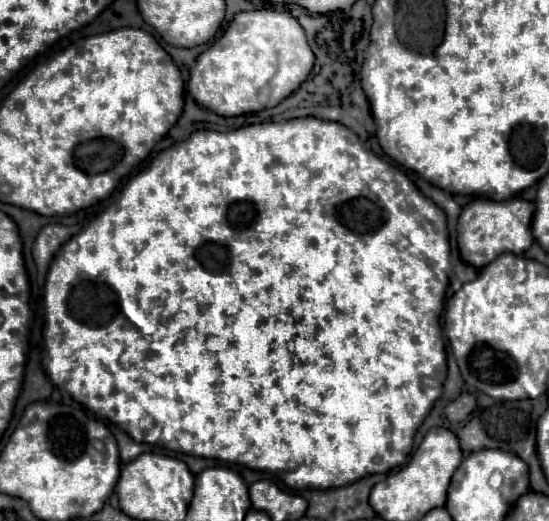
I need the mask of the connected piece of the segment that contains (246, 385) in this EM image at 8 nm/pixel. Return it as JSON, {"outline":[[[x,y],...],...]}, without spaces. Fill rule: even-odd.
{"outline":[[[299,117],[299,119],[283,121],[283,123],[247,125],[247,127],[235,129],[235,131],[227,131],[227,133],[219,133],[219,131],[195,131],[195,133],[189,135],[189,139],[185,139],[185,141],[169,147],[169,149],[163,149],[151,161],[151,165],[145,171],[141,171],[139,175],[135,175],[123,187],[119,199],[113,201],[107,209],[93,218],[89,223],[81,233],[77,233],[77,235],[67,241],[61,247],[58,254],[55,255],[54,261],[51,263],[51,267],[49,267],[49,273],[47,273],[45,297],[43,297],[45,299],[45,329],[43,329],[43,339],[45,339],[45,347],[47,347],[45,371],[47,371],[49,379],[57,387],[67,389],[67,393],[77,403],[80,403],[101,419],[106,419],[107,421],[111,421],[111,423],[115,423],[115,425],[119,425],[131,439],[135,439],[139,443],[151,443],[155,439],[155,435],[161,435],[161,445],[159,447],[165,447],[165,449],[171,449],[173,451],[173,443],[177,443],[177,453],[189,453],[189,455],[195,455],[195,457],[221,459],[221,461],[229,461],[229,463],[239,463],[239,465],[245,465],[245,467],[251,467],[251,469],[257,469],[257,471],[287,473],[287,483],[285,485],[289,485],[291,489],[329,489],[329,487],[343,487],[343,485],[353,483],[353,481],[357,481],[357,479],[361,479],[365,475],[385,473],[385,471],[389,471],[389,469],[399,467],[401,463],[405,463],[405,459],[407,459],[407,455],[411,453],[411,447],[413,447],[413,435],[415,435],[417,427],[423,423],[423,417],[431,411],[435,399],[441,395],[443,381],[445,381],[445,375],[447,375],[445,343],[443,343],[443,333],[441,333],[441,325],[439,325],[439,317],[443,314],[446,299],[445,294],[449,286],[449,276],[451,274],[447,223],[445,223],[445,213],[435,203],[431,203],[427,197],[423,197],[403,171],[399,171],[397,167],[385,163],[384,159],[364,147],[362,142],[359,141],[359,137],[351,129],[347,129],[345,125],[335,123],[335,121],[323,121],[323,119],[317,119],[317,117]],[[173,317],[175,317],[175,331],[169,331],[167,325],[169,325],[169,321]]]}

